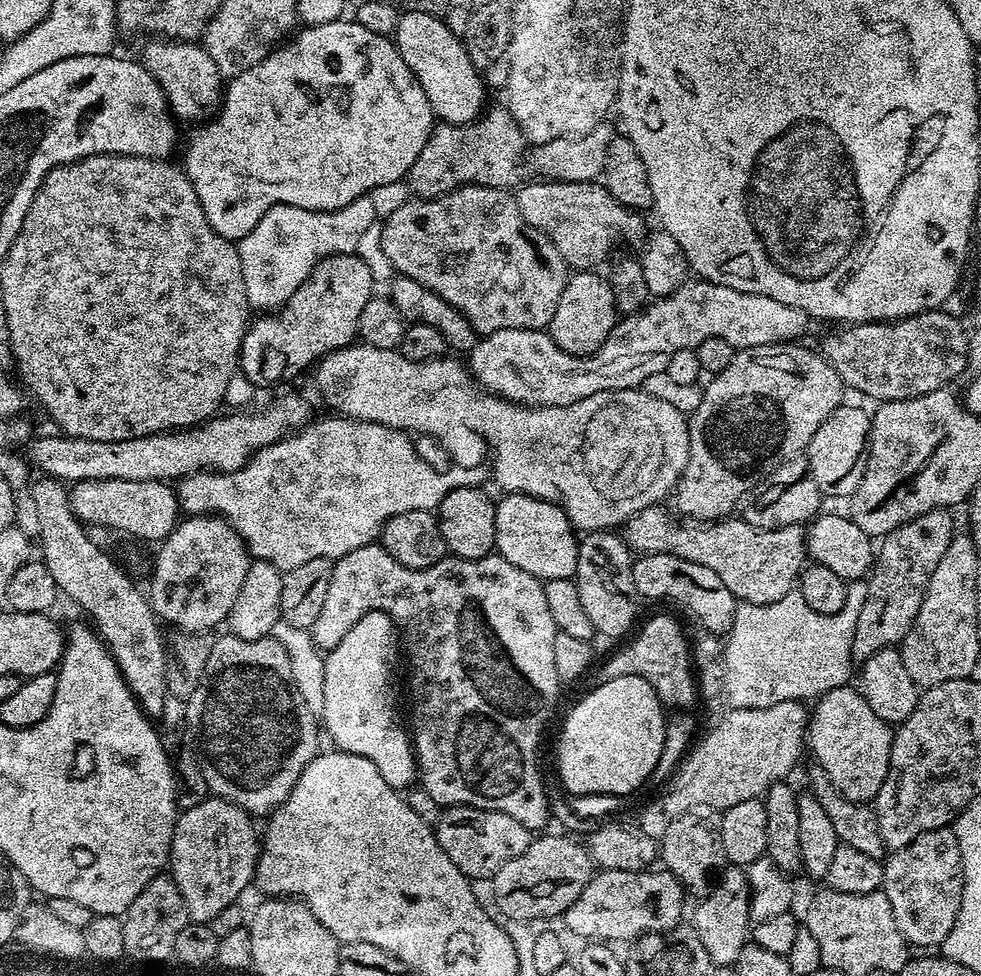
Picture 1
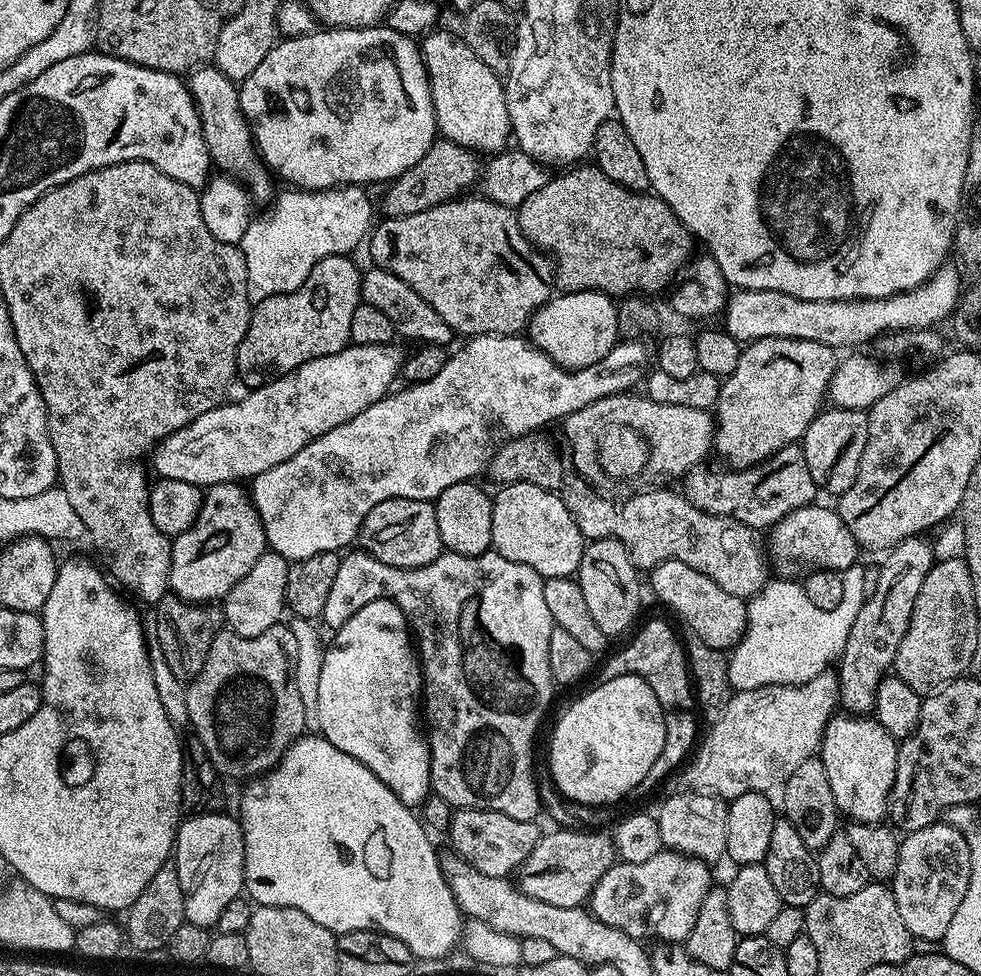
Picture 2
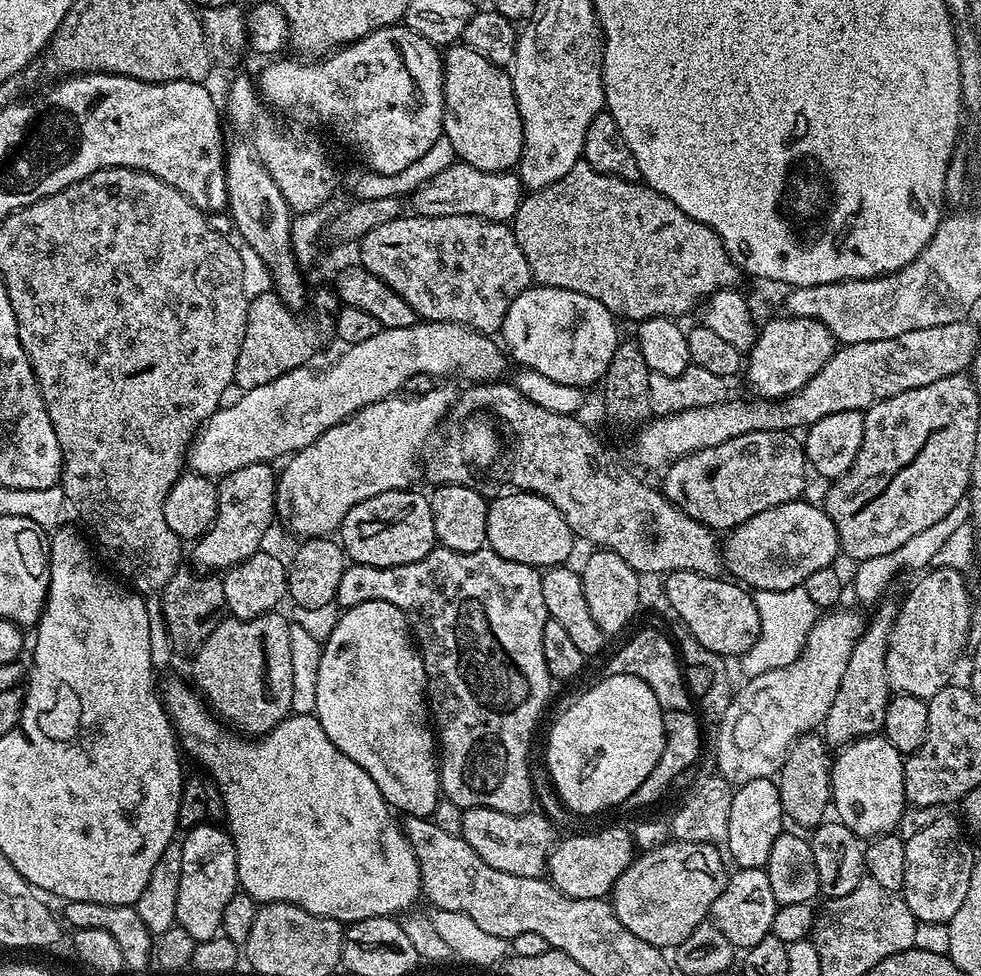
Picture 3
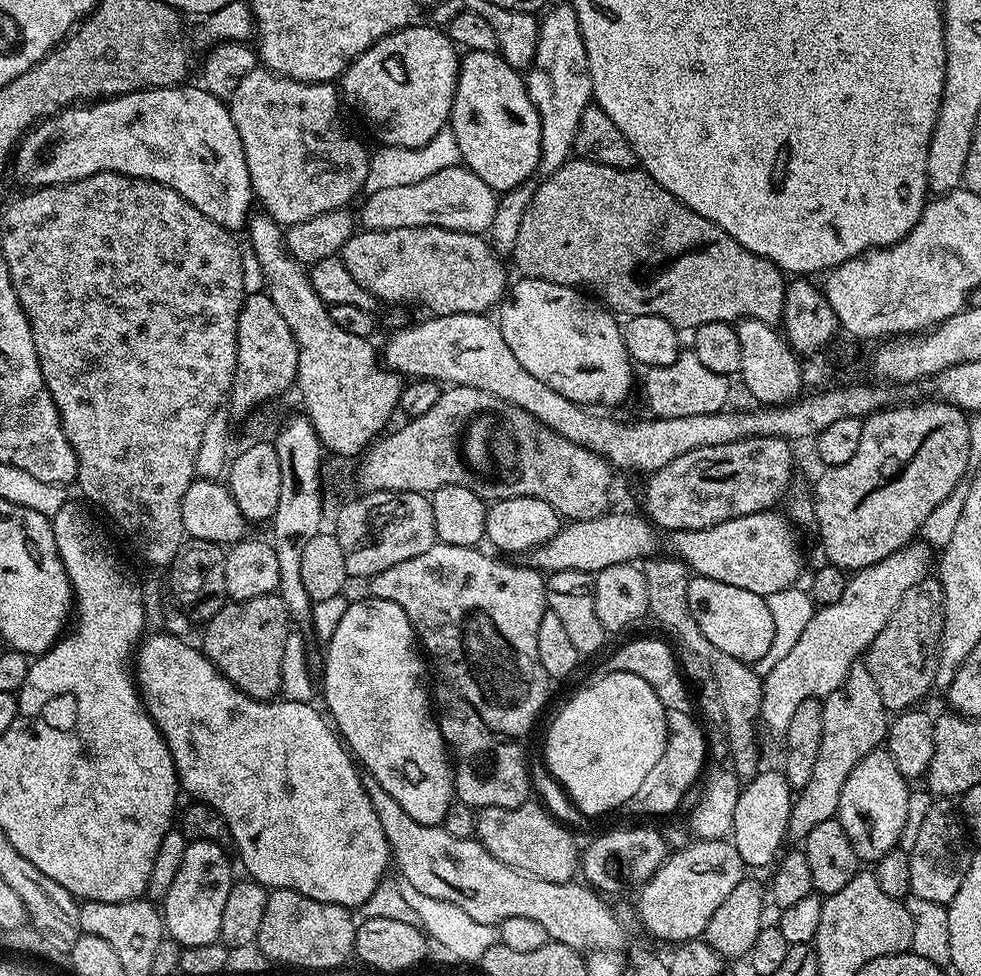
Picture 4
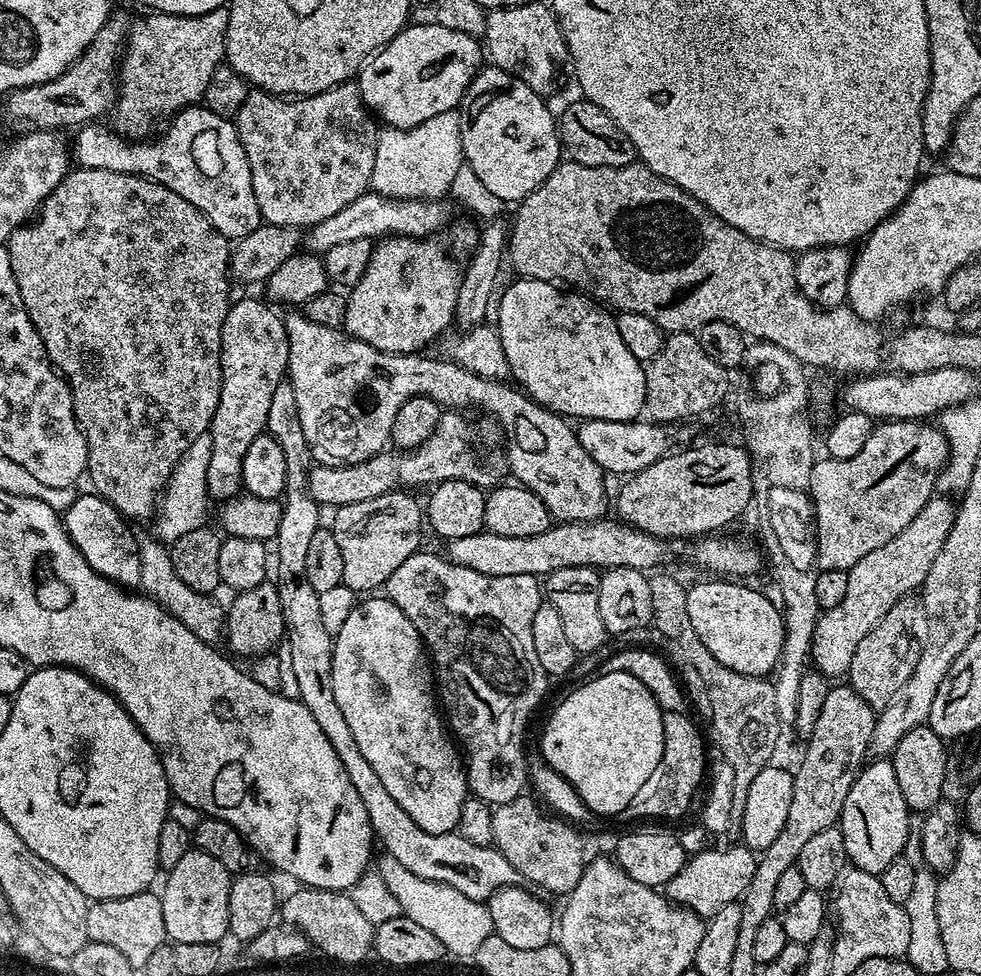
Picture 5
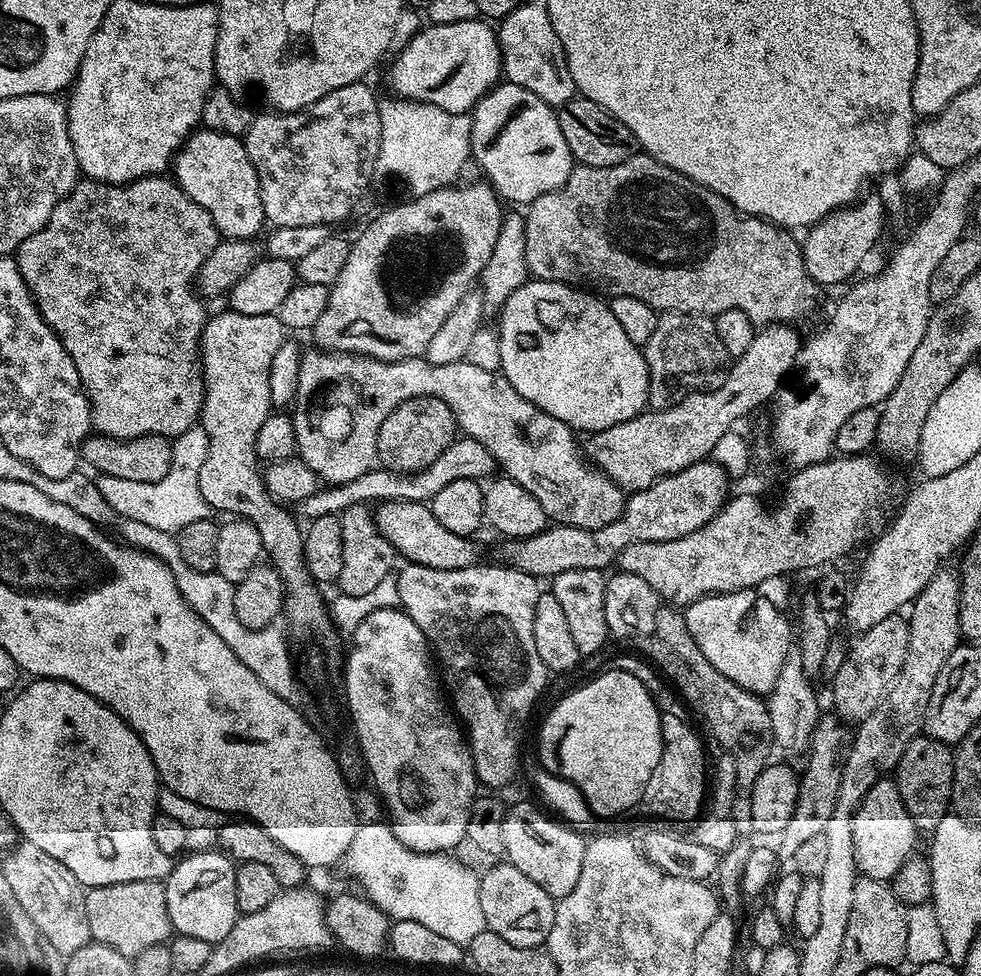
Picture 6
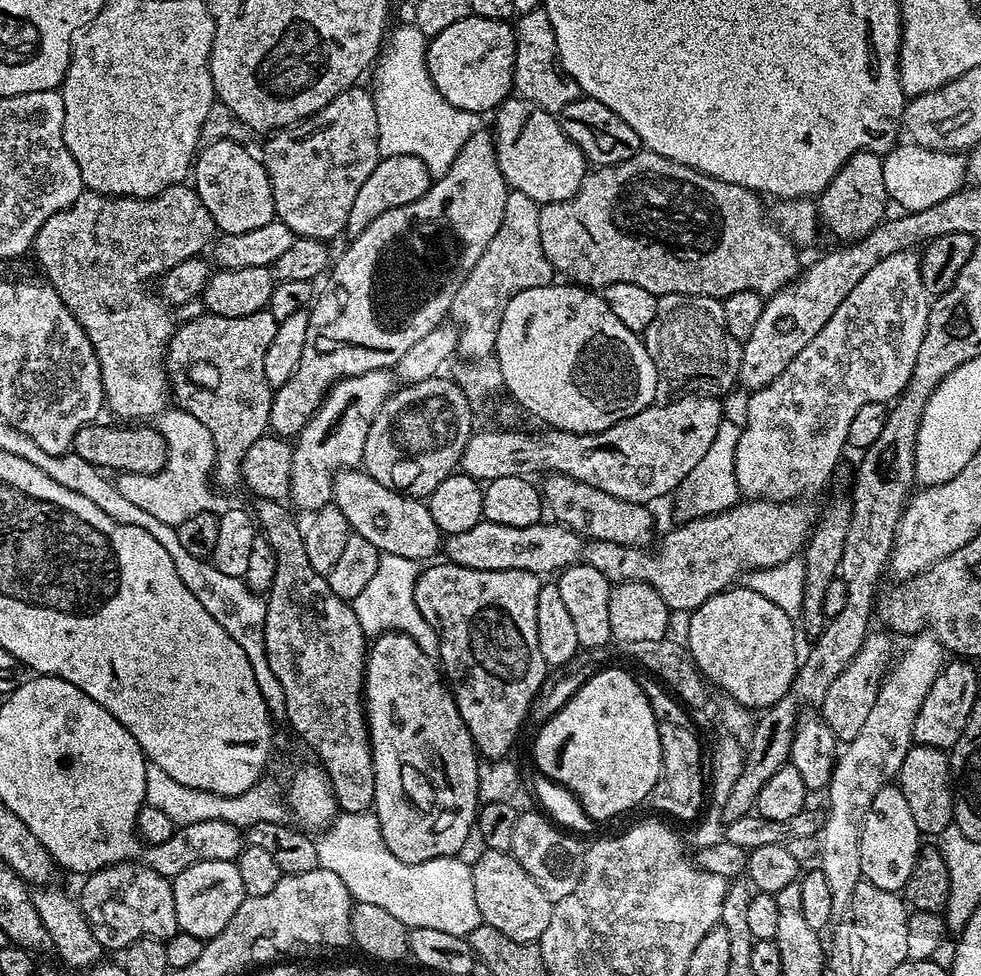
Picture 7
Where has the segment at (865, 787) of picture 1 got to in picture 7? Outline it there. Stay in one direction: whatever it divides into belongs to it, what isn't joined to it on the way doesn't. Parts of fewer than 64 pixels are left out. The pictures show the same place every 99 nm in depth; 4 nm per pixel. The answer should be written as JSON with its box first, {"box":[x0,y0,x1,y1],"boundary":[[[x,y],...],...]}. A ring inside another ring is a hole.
{"box":[860,783,922,893],"boundary":[[[895,783],[887,784],[874,794],[874,802],[870,802],[870,810],[866,810],[866,818],[862,822],[860,861],[863,879],[878,886],[878,890],[899,893],[907,889],[910,870],[914,870],[921,847],[922,834],[918,826],[914,826],[910,805],[906,798],[902,798],[902,790]]]}

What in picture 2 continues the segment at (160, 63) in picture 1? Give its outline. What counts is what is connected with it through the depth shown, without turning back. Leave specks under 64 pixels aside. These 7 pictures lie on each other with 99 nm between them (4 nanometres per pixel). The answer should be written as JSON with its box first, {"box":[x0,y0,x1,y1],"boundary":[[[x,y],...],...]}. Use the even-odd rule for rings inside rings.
{"box":[186,66,274,205],"boundary":[[[205,66],[193,68],[186,83],[194,106],[198,110],[211,163],[215,167],[217,164],[220,167],[217,169],[221,173],[243,182],[248,189],[249,197],[257,205],[264,203],[267,205],[274,196],[274,189],[272,190],[274,176],[256,151],[256,141],[252,139],[251,127],[240,108],[240,90],[237,81],[226,78],[226,74],[222,74],[214,66]]]}

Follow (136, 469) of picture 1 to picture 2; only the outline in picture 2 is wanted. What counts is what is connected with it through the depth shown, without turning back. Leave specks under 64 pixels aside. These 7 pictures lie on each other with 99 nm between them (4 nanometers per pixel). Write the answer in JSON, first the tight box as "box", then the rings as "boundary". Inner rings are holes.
{"box":[151,342,405,490],"boundary":[[[385,342],[383,344],[353,344],[338,350],[338,354],[326,354],[322,358],[314,358],[294,371],[287,372],[264,384],[261,388],[249,391],[246,398],[229,404],[219,404],[214,410],[206,410],[194,422],[179,428],[174,434],[160,441],[151,453],[151,471],[157,477],[178,482],[197,484],[201,490],[207,490],[213,484],[222,482],[251,481],[258,474],[278,466],[278,462],[286,462],[298,450],[302,450],[314,438],[326,434],[326,430],[334,430],[334,426],[342,426],[342,422],[350,422],[354,414],[362,414],[366,406],[378,402],[388,395],[392,384],[400,376],[400,368],[404,365],[405,349],[399,348],[399,343]]]}

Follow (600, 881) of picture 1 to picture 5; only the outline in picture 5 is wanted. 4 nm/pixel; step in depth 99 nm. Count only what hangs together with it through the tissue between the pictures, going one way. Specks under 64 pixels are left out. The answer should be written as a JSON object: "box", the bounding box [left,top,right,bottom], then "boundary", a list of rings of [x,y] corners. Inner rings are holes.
{"box":[666,842,758,918],"boundary":[[[736,842],[732,846],[711,846],[702,853],[689,855],[684,861],[684,869],[666,886],[668,899],[705,918],[722,910],[722,906],[737,903],[746,886],[750,886],[750,878],[754,878],[758,856],[751,848],[744,847],[743,843]]]}

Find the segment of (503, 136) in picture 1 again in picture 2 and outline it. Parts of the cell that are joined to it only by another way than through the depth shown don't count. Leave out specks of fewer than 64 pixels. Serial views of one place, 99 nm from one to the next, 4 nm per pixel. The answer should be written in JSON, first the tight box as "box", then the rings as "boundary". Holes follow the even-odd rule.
{"box":[378,138,482,217],"boundary":[[[443,138],[437,139],[436,143],[430,146],[430,150],[426,150],[426,154],[422,154],[422,158],[418,162],[414,162],[414,166],[410,166],[410,170],[406,170],[397,180],[391,181],[387,185],[388,193],[384,196],[384,201],[379,202],[378,208],[384,211],[385,217],[409,216],[410,214],[422,214],[422,210],[430,210],[439,204],[447,204],[449,200],[457,199],[461,194],[467,193],[468,188],[477,183],[482,171],[482,160],[475,151],[470,148],[463,148],[455,144],[453,140]]]}

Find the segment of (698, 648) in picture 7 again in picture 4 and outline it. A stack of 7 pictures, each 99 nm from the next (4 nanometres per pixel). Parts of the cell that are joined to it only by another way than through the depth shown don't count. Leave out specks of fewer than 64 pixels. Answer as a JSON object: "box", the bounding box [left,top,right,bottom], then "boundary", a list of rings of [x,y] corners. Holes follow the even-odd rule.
{"box":[689,575,775,666],"boundary":[[[693,575],[689,582],[689,604],[702,634],[723,653],[752,666],[770,650],[775,630],[765,597],[750,594],[750,590],[738,590],[738,586],[726,586],[726,582]]]}

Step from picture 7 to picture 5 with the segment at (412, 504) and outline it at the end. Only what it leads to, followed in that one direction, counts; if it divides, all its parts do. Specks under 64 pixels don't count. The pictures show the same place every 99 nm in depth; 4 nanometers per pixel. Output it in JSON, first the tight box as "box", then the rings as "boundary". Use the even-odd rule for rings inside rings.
{"box":[446,518,762,578],"boundary":[[[605,518],[602,520],[594,520],[590,524],[569,524],[567,522],[556,522],[553,523],[551,528],[546,529],[542,534],[530,534],[530,538],[506,538],[506,534],[494,534],[493,532],[485,530],[479,532],[478,534],[470,534],[466,538],[454,538],[453,540],[447,541],[446,548],[448,548],[448,552],[446,551],[446,556],[447,559],[452,560],[455,564],[461,564],[462,566],[466,566],[472,570],[478,570],[480,574],[490,574],[494,578],[506,578],[510,574],[530,574],[531,576],[535,576],[537,578],[543,578],[547,576],[549,572],[553,572],[559,568],[565,568],[566,566],[582,566],[583,568],[595,568],[597,570],[607,570],[609,568],[638,568],[641,570],[649,570],[648,568],[654,567],[655,564],[662,563],[668,555],[688,555],[694,563],[698,564],[702,568],[705,568],[705,570],[708,571],[708,574],[715,574],[720,578],[748,578],[744,576],[754,575],[755,572],[760,568],[760,556],[762,560],[761,549],[759,552],[759,550],[756,549],[755,546],[752,545],[748,540],[735,540],[735,538],[732,536],[723,536],[724,535],[720,534],[709,534],[693,539],[691,542],[688,540],[659,540],[657,536],[651,536],[642,530],[638,530],[633,524],[625,524],[616,518]]]}

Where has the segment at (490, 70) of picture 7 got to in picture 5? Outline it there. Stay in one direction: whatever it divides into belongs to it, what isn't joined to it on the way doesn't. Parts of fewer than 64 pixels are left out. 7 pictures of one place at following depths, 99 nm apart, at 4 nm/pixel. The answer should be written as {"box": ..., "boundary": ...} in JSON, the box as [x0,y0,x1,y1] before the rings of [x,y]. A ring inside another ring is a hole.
{"box":[358,22,485,128],"boundary":[[[412,22],[360,69],[358,73],[360,93],[368,111],[381,121],[384,119],[383,123],[387,127],[413,128],[426,122],[426,118],[434,118],[434,114],[459,109],[470,82],[480,71],[485,60],[485,49],[477,37],[462,34],[462,30],[446,30],[446,26],[435,22],[429,24]]]}

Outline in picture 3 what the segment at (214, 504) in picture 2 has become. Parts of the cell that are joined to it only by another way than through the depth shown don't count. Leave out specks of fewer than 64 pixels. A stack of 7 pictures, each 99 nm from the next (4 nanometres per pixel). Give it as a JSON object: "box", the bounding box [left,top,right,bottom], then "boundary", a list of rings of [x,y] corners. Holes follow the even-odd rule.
{"box":[191,464,277,570],"boundary":[[[251,464],[234,470],[219,481],[216,489],[216,517],[212,527],[191,545],[191,563],[200,570],[227,570],[261,551],[264,535],[276,510],[277,473],[273,465]]]}

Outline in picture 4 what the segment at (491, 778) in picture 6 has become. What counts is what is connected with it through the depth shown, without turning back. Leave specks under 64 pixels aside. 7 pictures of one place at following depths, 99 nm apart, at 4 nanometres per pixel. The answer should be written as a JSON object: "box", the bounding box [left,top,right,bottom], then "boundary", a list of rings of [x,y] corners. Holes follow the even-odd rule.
{"box":[367,542,550,810],"boundary":[[[437,542],[434,546],[430,546],[430,550],[426,550],[426,554],[418,554],[418,558],[406,558],[406,562],[398,562],[398,566],[390,566],[390,570],[382,570],[382,574],[371,577],[367,584],[372,591],[369,593],[375,599],[394,602],[394,606],[402,606],[402,610],[406,610],[406,618],[410,618],[412,629],[416,632],[419,643],[430,661],[431,671],[433,673],[436,671],[440,675],[440,681],[437,684],[435,681],[434,684],[434,708],[438,713],[440,732],[444,736],[444,742],[454,757],[455,799],[461,804],[469,804],[473,810],[490,806],[517,808],[530,796],[530,764],[529,761],[524,761],[524,739],[527,738],[536,715],[543,710],[544,703],[548,700],[548,684],[550,685],[546,670],[542,670],[542,662],[538,662],[538,622],[542,622],[542,614],[546,611],[545,577],[531,566],[522,568],[518,564],[506,564],[502,561],[505,559],[497,558],[495,555],[487,556],[480,551],[479,547],[450,546]]]}

